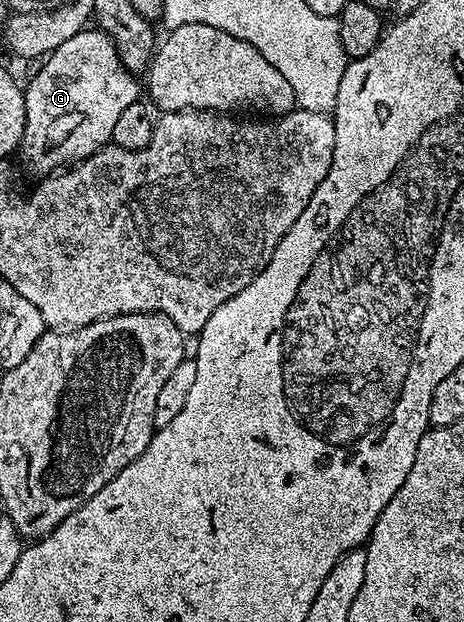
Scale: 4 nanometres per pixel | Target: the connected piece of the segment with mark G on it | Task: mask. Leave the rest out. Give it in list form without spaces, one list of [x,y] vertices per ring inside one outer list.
[[[86,27],[79,35],[71,35],[67,43],[62,43],[55,47],[55,51],[48,53],[40,65],[41,70],[30,79],[29,86],[26,84],[23,89],[25,126],[19,157],[25,160],[26,167],[36,175],[49,175],[62,167],[85,160],[112,142],[115,123],[119,120],[123,107],[131,107],[131,103],[139,100],[138,78],[129,73],[127,67],[123,67],[113,41],[96,27]]]

